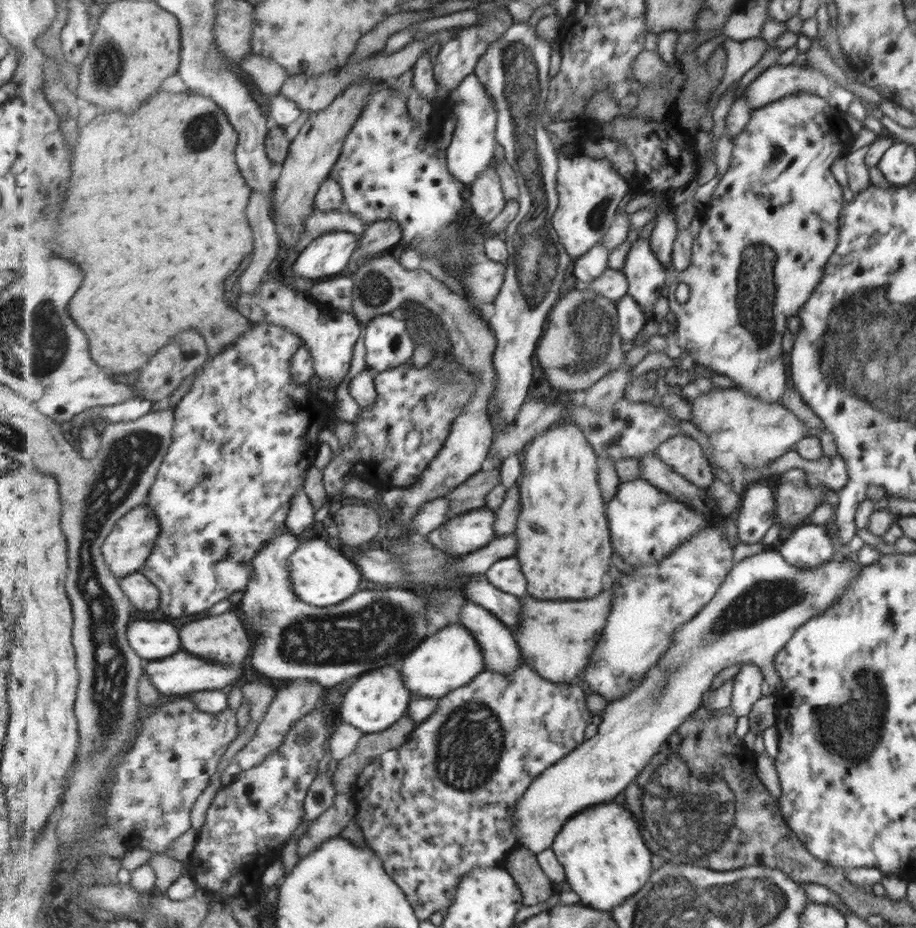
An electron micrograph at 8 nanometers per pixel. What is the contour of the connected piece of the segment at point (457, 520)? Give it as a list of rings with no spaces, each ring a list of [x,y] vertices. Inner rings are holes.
[[[473,509],[449,518],[426,538],[447,554],[461,557],[487,546],[496,537],[496,522],[493,509]]]

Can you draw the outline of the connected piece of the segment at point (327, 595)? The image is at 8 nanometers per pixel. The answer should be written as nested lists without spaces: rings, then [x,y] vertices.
[[[302,539],[302,545],[290,557],[290,562],[290,572],[293,576],[291,582],[295,592],[303,602],[313,606],[341,604],[353,597],[361,582],[365,582],[365,579],[361,578],[361,572],[355,568],[355,564],[349,558],[343,558],[343,554],[333,550],[325,540],[303,542]]]

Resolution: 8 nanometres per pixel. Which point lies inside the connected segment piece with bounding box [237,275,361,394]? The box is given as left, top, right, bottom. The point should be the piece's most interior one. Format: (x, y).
(331, 344)

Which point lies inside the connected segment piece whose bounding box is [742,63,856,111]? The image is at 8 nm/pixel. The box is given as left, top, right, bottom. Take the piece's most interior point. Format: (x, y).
(775, 81)

